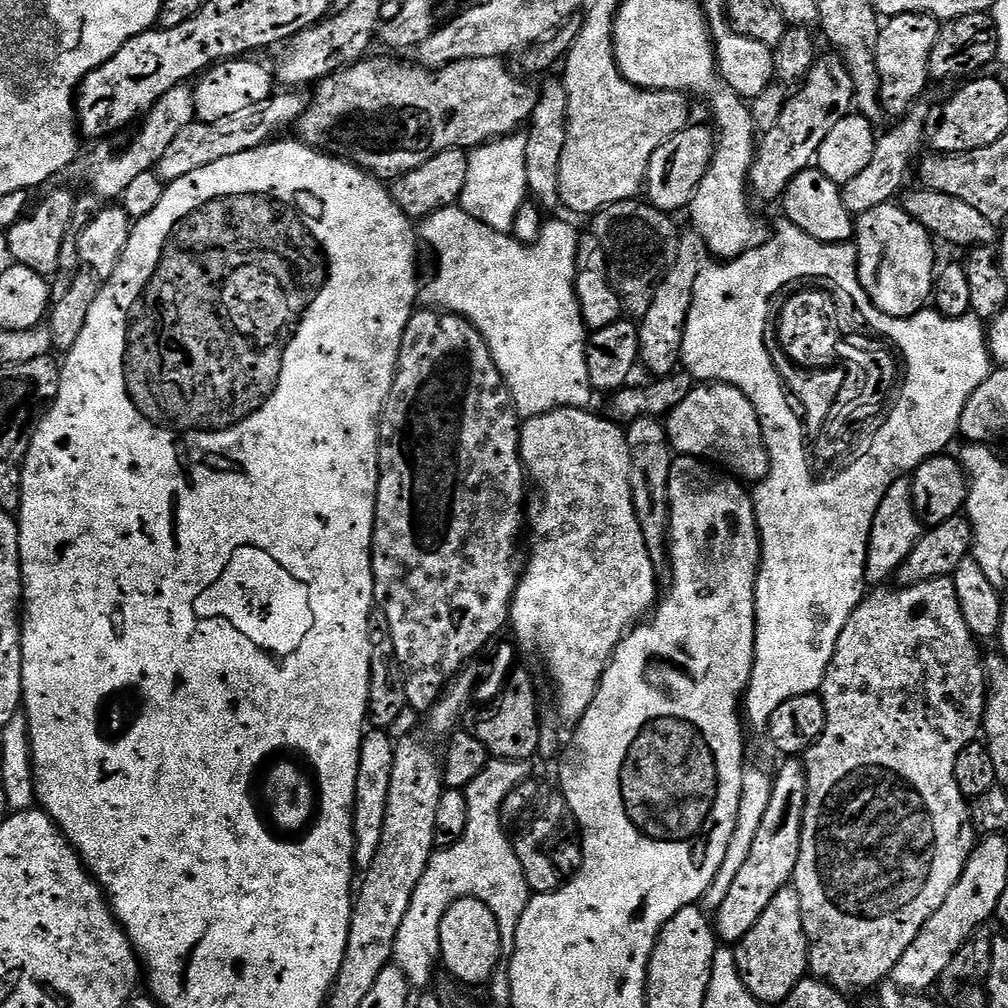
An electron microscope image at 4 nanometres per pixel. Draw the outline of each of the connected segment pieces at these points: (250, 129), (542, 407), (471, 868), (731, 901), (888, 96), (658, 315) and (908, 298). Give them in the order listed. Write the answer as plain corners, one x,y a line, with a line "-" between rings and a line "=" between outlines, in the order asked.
280,90
269,96
266,102
250,106
250,110
242,110
239,114
218,118
218,122
193,120
190,126
186,126
186,130
182,130
182,134
178,134
178,138
174,138
174,142
170,142
166,154
162,154
158,165
160,179
171,182
186,178
186,174
194,174
194,170
202,170
202,166
210,166
210,162
260,148
279,137
283,128
291,129
308,109
309,97
302,93
300,90
=
459,206
443,208
433,216
426,216
422,221
422,240
429,244
436,251
436,273
432,276
429,284
425,283
418,293
418,300
425,309
443,310
452,312
456,316
462,316
469,320
476,327
478,334
486,342
494,362
504,379
504,385
508,387
508,393
512,395
512,403
521,417
541,416
547,412
553,412
555,408
582,408
587,409
588,404
594,397
594,389
590,382
590,374
586,370
586,329
584,319
580,316
580,303
576,297
576,255
580,252
580,236
564,220
548,220
540,229
540,237
532,244
520,244
515,237
507,232
495,232
486,222
474,218
=
489,759
486,770
482,770
482,774
478,774
478,778
474,778
474,782
470,782
468,787
463,789
466,802
470,806
470,822
466,822
466,834
462,834
462,838
457,844
433,851
430,862
426,866
426,874
422,874
418,886
414,890
414,898
410,898
410,910
406,910
406,918
402,918
402,926
398,930
394,964
395,967
402,970
402,974
410,982
428,979
431,981
433,979
432,967
435,964
437,967
440,954
440,923
442,918
454,901
467,896
486,902
486,906
490,906
490,910
500,927
502,946
505,950
511,950
514,946
518,922
526,910
530,893
526,878
522,874
522,866
516,857
513,841
510,836
508,840
507,834
504,833
507,831
505,824
500,821
500,811
506,802
506,794
510,794
510,790
514,790
529,779
528,767
530,764
526,760
=
788,758
783,762
785,764
772,776
770,806
766,806
766,815
762,818
762,826
758,826
758,834
754,837
754,846
750,846
750,855
742,865
742,870
738,870
734,882
730,882
730,890
726,894
722,906
718,906
714,913
716,939
724,946
735,946
742,938
746,938
746,934
750,934
750,930
754,930
754,922
758,922
758,918
762,918
762,910
766,910
766,906
770,906
770,898
774,898
774,894
778,894
778,890
789,887
796,874
804,807
808,797
808,783
804,774
804,765
799,759
=
903,12
883,21
878,34
876,61
880,79
880,105
889,117
903,118
919,105
916,103
920,95
930,85
930,54
934,50
934,42
938,42
941,27
941,21
925,12
=
681,231
678,258
671,270
664,275
660,285
656,287
654,302
650,302
650,310
646,310
646,314
639,317
639,363
643,367
645,364
653,372
651,374
653,377
671,376
673,372
677,371
678,365
681,363
680,351
684,341
686,318
694,294
694,278
698,278
698,274
703,270
709,256
710,253
706,242
702,242
702,238
696,231
=
889,202
886,204
874,206
872,210
857,215
854,220
854,243
856,245
856,272
860,275
860,285
864,287
864,296
878,310
882,310
882,314
890,314
899,320
906,320
915,312
925,311
926,305
932,299
932,285
935,281
938,271
938,263
936,264
936,248
934,237
926,231
918,222
914,222
914,218
910,218
910,214
906,214
906,210
899,203

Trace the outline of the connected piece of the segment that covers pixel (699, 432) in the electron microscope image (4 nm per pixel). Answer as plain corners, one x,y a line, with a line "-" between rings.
704,382
693,387
686,402
668,413
666,427
669,442
681,456
695,456
697,460
719,466
725,473
752,486
768,477
770,458
760,415
754,410
750,398
734,386

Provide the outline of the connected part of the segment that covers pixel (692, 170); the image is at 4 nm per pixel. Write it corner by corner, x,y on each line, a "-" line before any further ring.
711,127
708,128
684,128
671,136
665,144
658,146
658,150
654,150
644,179
647,203
669,214
677,214
683,208
685,211
691,205
692,195
698,190
702,178
712,164
714,132

